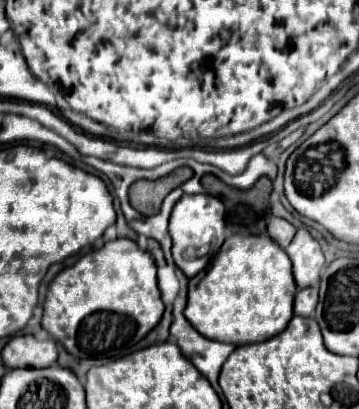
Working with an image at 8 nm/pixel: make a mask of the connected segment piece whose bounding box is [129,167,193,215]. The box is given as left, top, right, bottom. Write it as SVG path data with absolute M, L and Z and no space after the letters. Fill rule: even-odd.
M179 167L177 171L173 171L167 177L161 177L157 181L137 181L131 185L129 189L129 201L131 205L143 213L143 215L155 215L161 209L163 197L167 193L171 193L171 189L177 189L179 185L183 185L185 181L189 181L193 177L193 171L189 167Z

